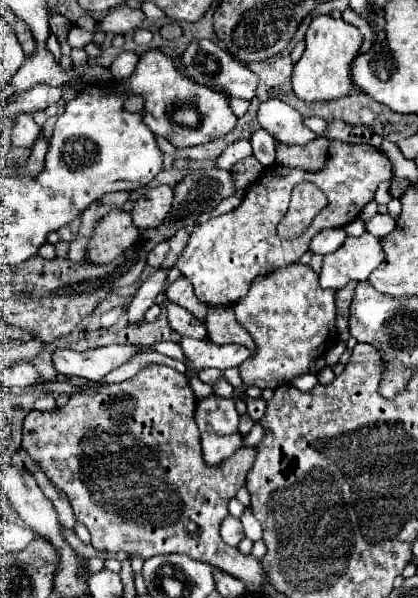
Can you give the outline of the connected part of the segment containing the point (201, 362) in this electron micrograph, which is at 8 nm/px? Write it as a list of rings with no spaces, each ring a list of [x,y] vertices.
[[[183,337],[181,347],[187,363],[191,365],[187,367],[187,377],[197,377],[203,369],[209,367],[221,371],[229,367],[239,367],[249,355],[249,349],[243,345],[215,345],[209,339],[199,341],[191,337]]]

